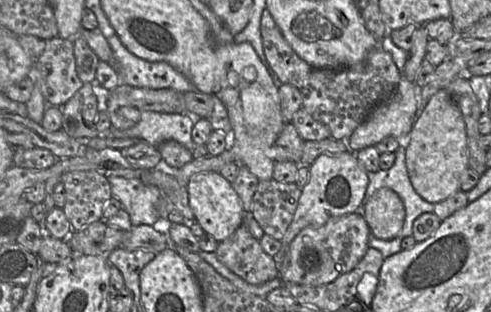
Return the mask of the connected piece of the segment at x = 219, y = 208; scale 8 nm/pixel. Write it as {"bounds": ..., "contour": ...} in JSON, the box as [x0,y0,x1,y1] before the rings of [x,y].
{"bounds":[187,172,244,242],"contour":[[[201,172],[193,175],[187,183],[189,205],[195,219],[205,233],[212,235],[221,242],[232,235],[244,221],[244,209],[241,200],[227,181],[219,172]]]}

